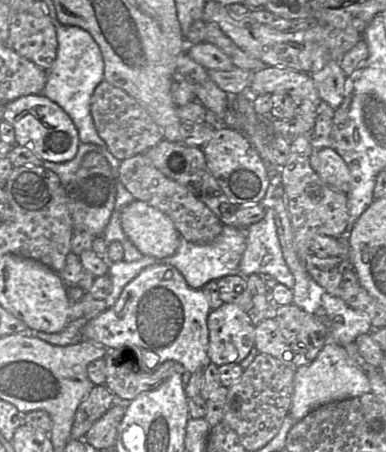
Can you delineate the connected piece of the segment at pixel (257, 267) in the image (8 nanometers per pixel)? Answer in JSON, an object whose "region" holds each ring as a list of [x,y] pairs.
{"region":[[[263,204],[266,207],[264,218],[245,229],[246,249],[239,264],[239,273],[235,275],[247,278],[252,274],[269,274],[293,291],[295,279],[282,255],[274,210]]]}

